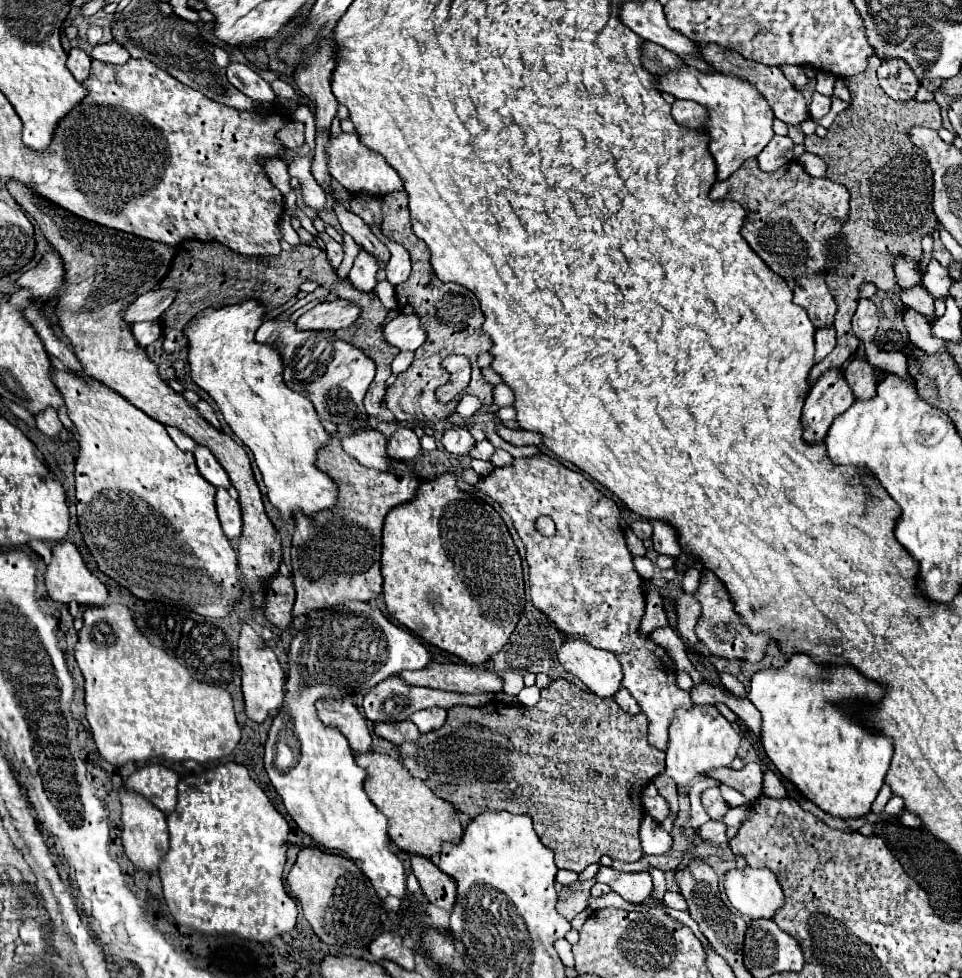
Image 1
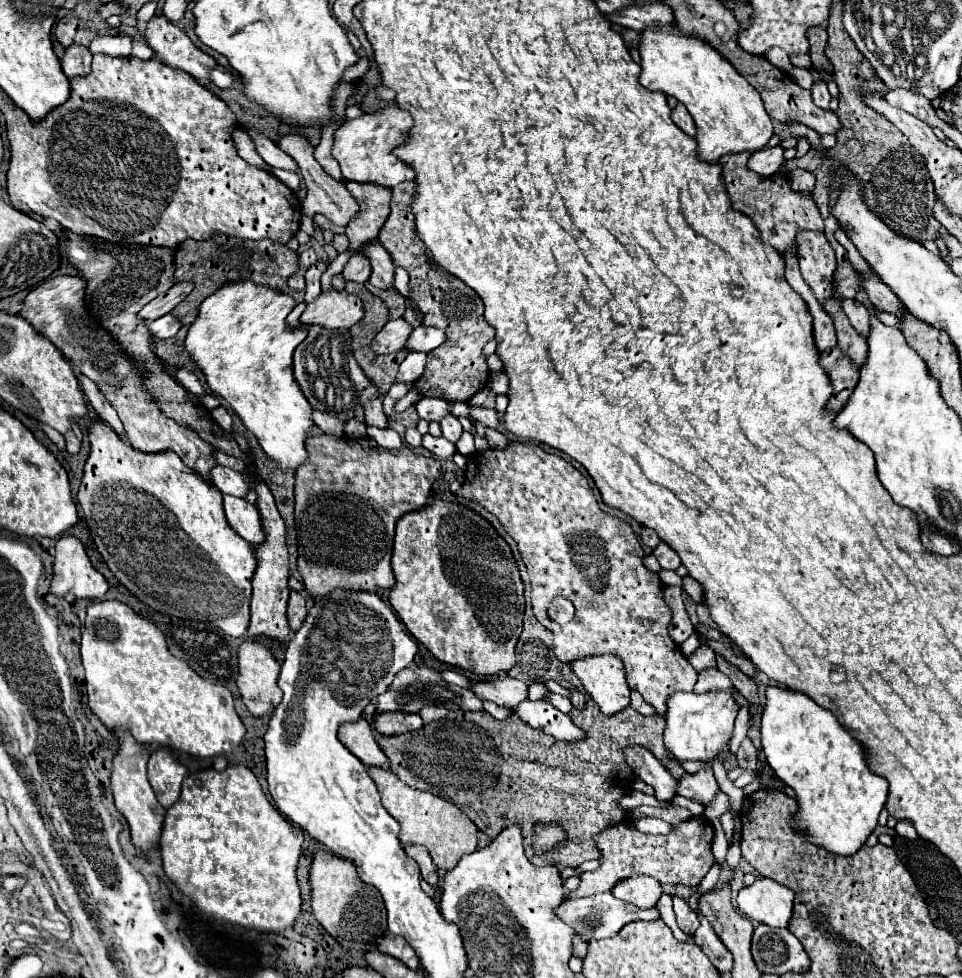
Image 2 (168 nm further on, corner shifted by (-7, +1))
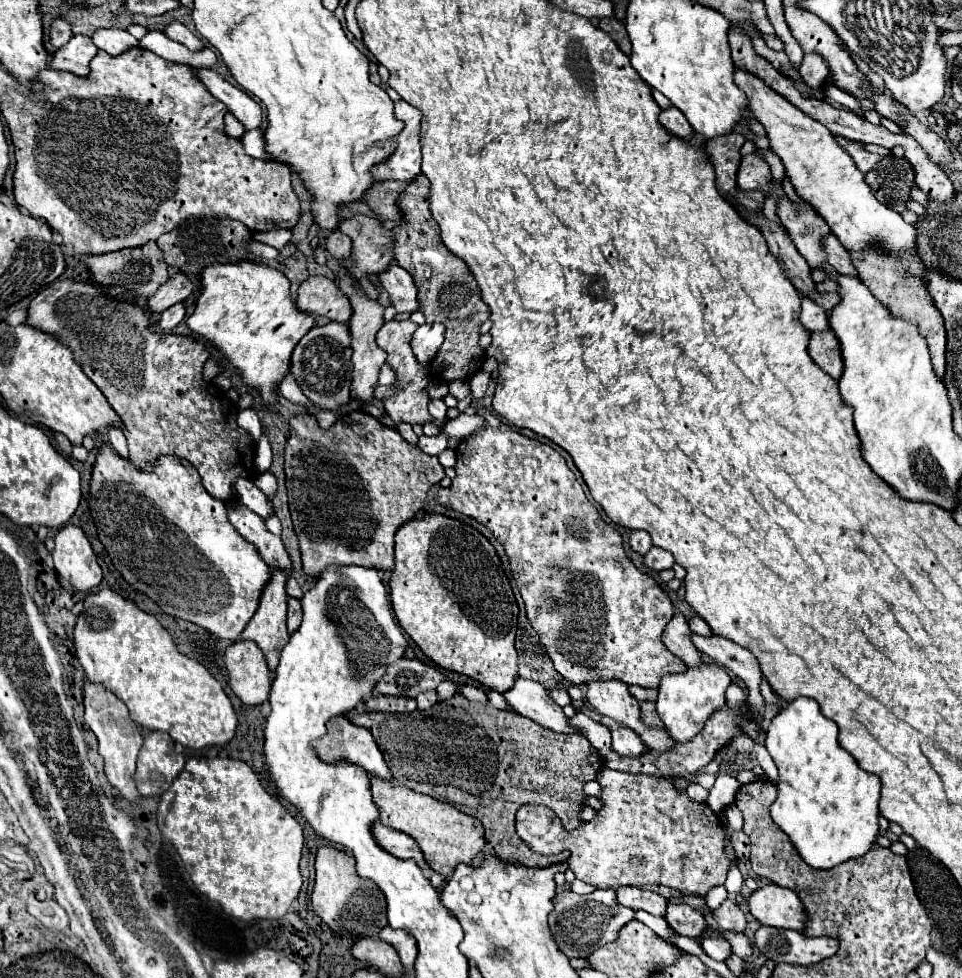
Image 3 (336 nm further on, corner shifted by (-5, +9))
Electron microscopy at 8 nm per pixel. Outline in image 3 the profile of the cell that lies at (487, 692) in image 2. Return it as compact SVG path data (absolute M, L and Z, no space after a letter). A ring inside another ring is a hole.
M517 679L513 687L503 693L503 697L517 713L537 721L539 725L557 733L573 733L561 707L547 697L543 685L527 679Z

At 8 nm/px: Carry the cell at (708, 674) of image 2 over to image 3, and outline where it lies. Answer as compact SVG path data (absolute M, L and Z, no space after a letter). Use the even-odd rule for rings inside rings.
M675 607L675 615L673 615L673 619L669 621L669 625L665 627L665 633L663 633L665 647L673 655L677 655L687 667L701 667L701 665L705 665L703 653L699 649L695 649L695 645L691 643L689 637L691 637L691 631L689 631L687 619Z

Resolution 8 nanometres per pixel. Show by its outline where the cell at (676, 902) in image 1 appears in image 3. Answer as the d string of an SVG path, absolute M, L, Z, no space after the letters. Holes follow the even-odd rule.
M669 903L665 919L677 933L693 937L693 939L697 939L701 935L703 927L705 927L703 915L697 909L689 907L689 905L673 905L673 903Z

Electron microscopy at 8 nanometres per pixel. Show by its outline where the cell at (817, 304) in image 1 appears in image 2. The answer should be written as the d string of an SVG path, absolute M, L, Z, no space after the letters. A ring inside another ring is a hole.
M801 231L797 235L797 259L805 283L813 289L819 303L831 297L833 273L835 273L835 251L827 241L825 233Z

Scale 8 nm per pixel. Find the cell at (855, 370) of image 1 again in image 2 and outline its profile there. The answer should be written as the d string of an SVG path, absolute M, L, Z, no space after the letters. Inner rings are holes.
M829 297L823 303L823 309L833 319L833 325L835 325L835 331L837 331L837 345L839 345L839 349L845 355L851 357L855 367L861 367L865 357L867 357L867 341L865 341L865 337L859 335L849 325L849 319L845 317L845 313L841 311L841 305L833 297Z

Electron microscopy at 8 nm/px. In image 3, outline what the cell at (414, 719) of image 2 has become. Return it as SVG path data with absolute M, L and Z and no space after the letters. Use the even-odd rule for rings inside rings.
M369 697L365 701L367 711L381 711L381 713L413 713L417 709L415 699L405 699L405 697Z

